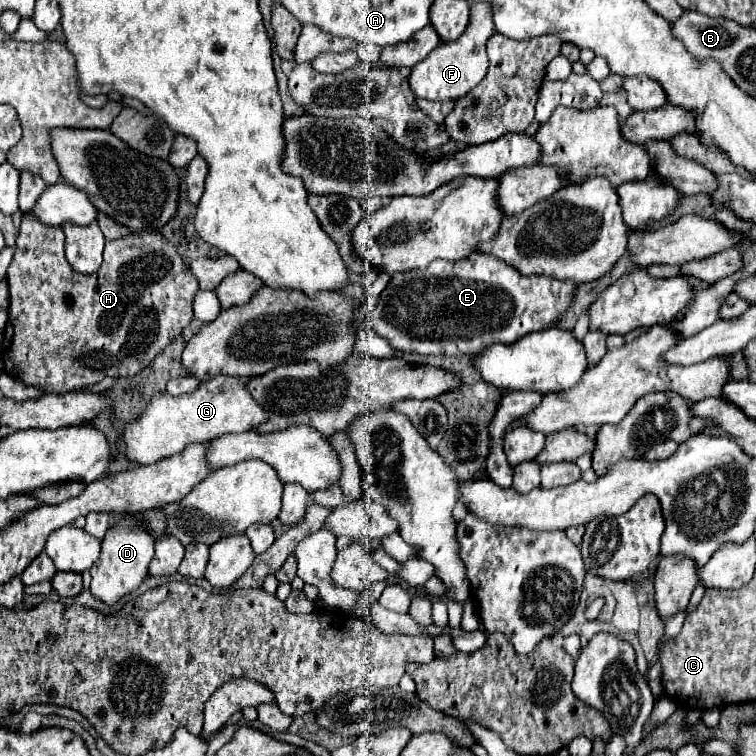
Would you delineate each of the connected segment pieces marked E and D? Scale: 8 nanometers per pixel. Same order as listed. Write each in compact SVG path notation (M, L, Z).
M473 253L459 261L441 261L435 259L427 269L407 271L391 275L389 285L379 295L375 309L369 315L369 327L375 335L389 341L389 345L399 353L417 353L417 355L465 355L473 357L491 343L515 343L527 333L553 327L555 321L565 313L573 303L573 281L559 281L551 277L525 277L505 261Z
M125 519L119 521L101 541L101 555L97 563L91 567L91 595L107 605L115 605L121 597L135 591L141 581L147 577L147 565L153 557L155 539L141 527L133 527L135 523Z

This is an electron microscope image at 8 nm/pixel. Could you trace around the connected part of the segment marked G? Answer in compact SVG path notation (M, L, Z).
M217 375L189 395L169 395L167 391L153 395L147 409L125 425L125 457L137 465L151 465L181 453L189 443L207 443L227 433L251 431L265 419L265 409L253 401L243 381L231 375Z

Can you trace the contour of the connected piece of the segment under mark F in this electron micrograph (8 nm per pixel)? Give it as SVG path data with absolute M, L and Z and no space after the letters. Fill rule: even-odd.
M471 3L471 19L467 29L457 41L441 43L437 49L433 49L421 63L417 63L411 69L411 91L415 97L423 97L429 101L445 101L445 99L459 99L467 95L475 85L479 85L489 69L489 57L487 57L487 41L489 35L495 33L493 27L493 15L489 3Z

